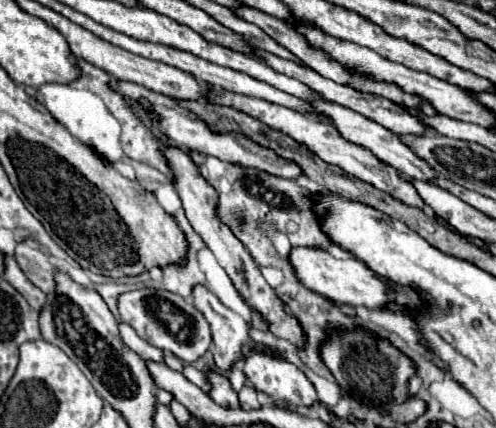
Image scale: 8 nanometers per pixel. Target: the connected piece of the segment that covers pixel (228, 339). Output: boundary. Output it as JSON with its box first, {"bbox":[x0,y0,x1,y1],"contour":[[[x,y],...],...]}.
{"bbox":[189,285,255,371],"contour":[[[195,285],[189,301],[203,313],[207,323],[211,325],[213,343],[215,343],[215,363],[223,371],[235,363],[239,355],[243,355],[245,345],[255,345],[249,339],[249,325],[229,307],[225,307],[207,287]]]}

